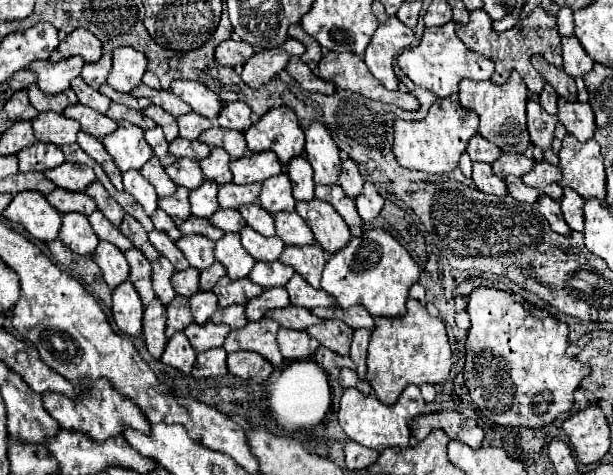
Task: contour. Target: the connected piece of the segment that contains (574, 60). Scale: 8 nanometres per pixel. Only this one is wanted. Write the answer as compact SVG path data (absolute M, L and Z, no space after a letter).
M562 37L562 57L564 57L564 71L572 77L582 77L594 65L594 61L582 51L582 45L572 37Z

